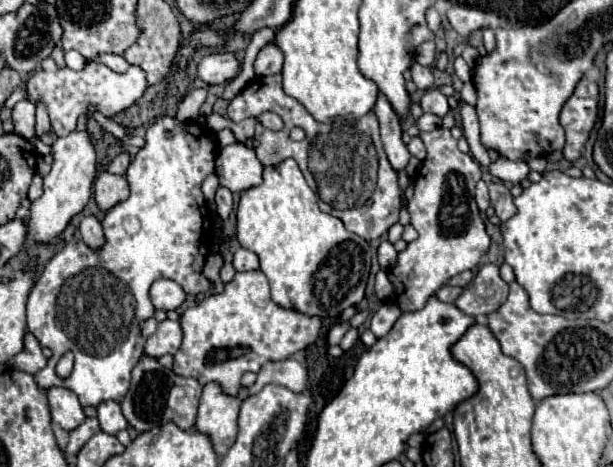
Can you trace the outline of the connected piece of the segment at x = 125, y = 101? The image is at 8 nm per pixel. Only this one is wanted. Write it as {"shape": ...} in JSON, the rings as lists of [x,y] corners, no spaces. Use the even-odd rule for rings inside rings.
{"shape":[[[46,59],[38,65],[34,77],[28,81],[28,99],[32,103],[36,103],[38,99],[42,99],[46,105],[48,105],[48,113],[50,113],[50,123],[52,123],[52,131],[58,135],[58,137],[64,137],[68,135],[70,131],[76,129],[76,121],[80,117],[80,113],[88,115],[90,117],[90,123],[88,123],[88,129],[92,133],[94,139],[98,139],[104,131],[102,127],[92,119],[90,111],[88,111],[88,105],[94,103],[106,117],[112,117],[120,111],[124,111],[126,107],[130,107],[136,99],[142,97],[142,93],[146,91],[146,73],[132,65],[128,69],[128,73],[120,75],[120,73],[114,73],[112,69],[108,69],[106,65],[102,63],[96,63],[96,61],[88,61],[88,65],[82,69],[82,71],[72,71],[68,67],[64,69],[58,69],[54,59]]]}

